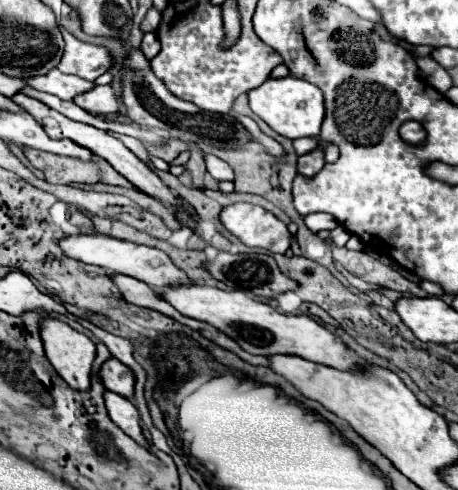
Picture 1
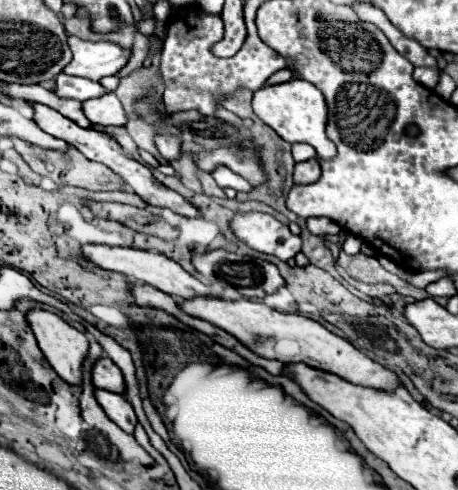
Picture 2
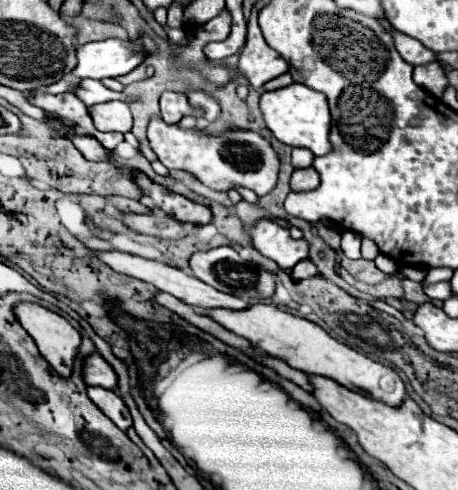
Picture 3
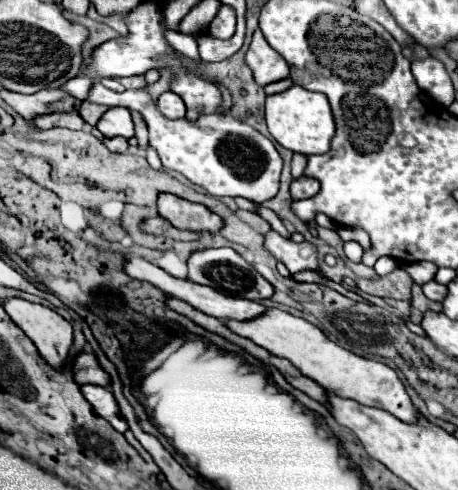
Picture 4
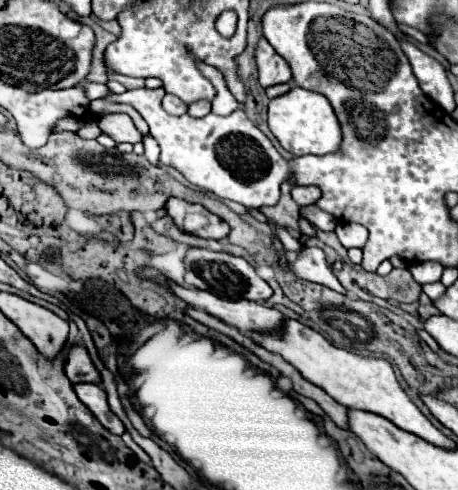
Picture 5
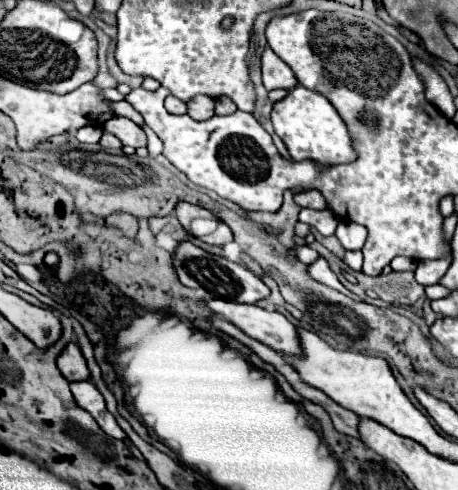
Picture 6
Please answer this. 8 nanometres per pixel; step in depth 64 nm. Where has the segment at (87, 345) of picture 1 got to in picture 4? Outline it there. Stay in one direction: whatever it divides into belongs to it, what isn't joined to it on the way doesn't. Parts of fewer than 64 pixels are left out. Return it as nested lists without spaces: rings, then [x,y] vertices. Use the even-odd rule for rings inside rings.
[[[10,298],[4,302],[4,308],[8,312],[8,316],[24,330],[24,334],[36,344],[38,352],[42,354],[42,358],[52,366],[52,368],[64,368],[68,362],[68,354],[70,348],[74,344],[74,330],[72,324],[68,320],[64,320],[58,312],[54,312],[52,308],[46,308],[42,304],[32,304],[28,300],[22,298]]]

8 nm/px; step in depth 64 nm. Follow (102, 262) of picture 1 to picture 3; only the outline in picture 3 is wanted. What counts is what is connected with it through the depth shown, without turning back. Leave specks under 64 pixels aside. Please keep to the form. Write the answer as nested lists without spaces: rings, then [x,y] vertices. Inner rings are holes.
[[[110,250],[110,252],[94,252],[96,258],[100,262],[104,262],[106,266],[110,266],[114,272],[120,272],[120,274],[126,274],[126,276],[132,276],[136,280],[144,280],[144,282],[150,282],[152,286],[156,286],[160,292],[168,292],[172,296],[176,296],[178,300],[190,304],[190,306],[200,306],[200,308],[234,308],[234,310],[240,310],[240,308],[246,308],[248,304],[244,300],[240,300],[238,296],[232,296],[232,294],[224,294],[208,284],[204,284],[202,280],[196,280],[194,276],[188,276],[184,270],[176,268],[176,266],[170,266],[166,262],[160,262],[160,260],[150,260],[150,258],[144,258],[144,256],[136,256],[136,254],[128,254],[128,252],[118,252],[118,250]]]

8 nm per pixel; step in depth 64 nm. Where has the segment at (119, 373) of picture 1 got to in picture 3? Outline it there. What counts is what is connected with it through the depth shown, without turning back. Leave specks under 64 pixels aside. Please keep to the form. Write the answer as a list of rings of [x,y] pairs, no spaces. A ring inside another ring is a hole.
[[[90,354],[84,362],[84,380],[88,386],[100,386],[106,390],[116,390],[118,388],[118,376],[114,368],[98,354]]]

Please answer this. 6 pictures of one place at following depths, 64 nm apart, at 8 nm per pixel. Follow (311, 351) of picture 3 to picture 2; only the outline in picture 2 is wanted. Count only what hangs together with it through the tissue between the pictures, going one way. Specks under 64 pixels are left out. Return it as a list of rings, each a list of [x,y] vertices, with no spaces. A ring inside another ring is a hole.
[[[174,296],[174,300],[178,302],[180,310],[226,330],[240,344],[244,344],[248,350],[252,350],[258,356],[274,358],[280,362],[304,362],[308,366],[344,376],[346,380],[350,380],[354,384],[362,384],[362,386],[392,390],[398,384],[398,376],[392,370],[382,368],[378,362],[370,360],[362,352],[358,352],[348,340],[332,334],[330,330],[326,330],[322,324],[318,324],[316,320],[312,320],[308,316],[278,312],[274,308],[268,308],[262,302],[248,300],[248,298],[226,300],[226,298],[216,298],[216,296],[206,296],[206,298]]]

